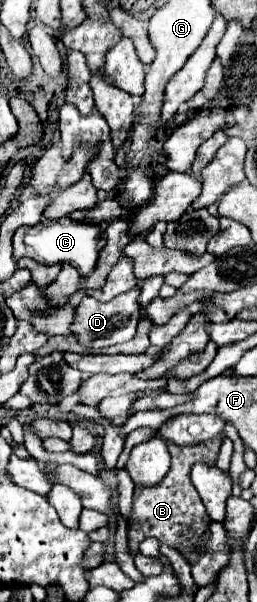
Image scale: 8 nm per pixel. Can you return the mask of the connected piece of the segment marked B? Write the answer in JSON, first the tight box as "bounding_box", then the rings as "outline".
{"bounding_box":[129,440,223,564],"outline":[[[209,440],[209,444],[193,444],[189,448],[177,448],[177,444],[169,444],[171,454],[171,468],[161,480],[161,484],[149,488],[137,488],[133,492],[133,510],[129,514],[129,552],[131,556],[139,554],[139,544],[153,536],[167,544],[169,548],[177,550],[189,564],[193,564],[193,556],[201,552],[205,546],[205,536],[209,536],[209,516],[207,510],[189,478],[191,466],[197,462],[215,466],[217,454],[223,440]]]}

